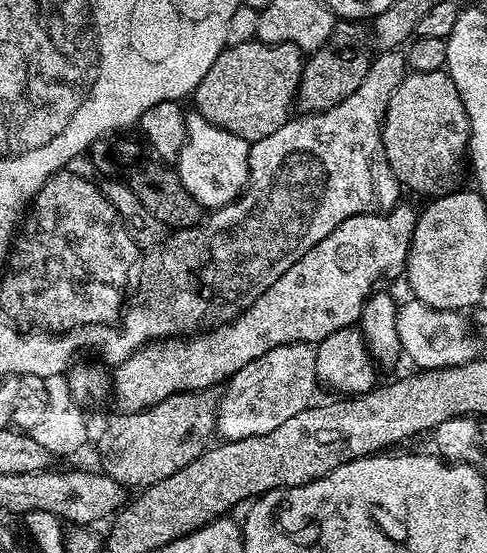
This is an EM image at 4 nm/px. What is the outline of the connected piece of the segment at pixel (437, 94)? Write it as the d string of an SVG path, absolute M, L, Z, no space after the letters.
M445 69L407 73L392 94L381 132L382 150L398 182L416 192L432 189L461 158L463 161L469 136L460 92Z

